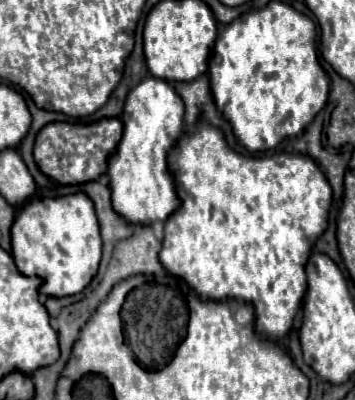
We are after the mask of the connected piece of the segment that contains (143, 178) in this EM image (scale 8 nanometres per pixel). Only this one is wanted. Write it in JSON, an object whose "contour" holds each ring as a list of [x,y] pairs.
{"contour":[[[149,76],[127,94],[121,122],[123,138],[117,152],[109,158],[107,170],[113,208],[131,224],[167,220],[167,216],[179,208],[175,184],[171,184],[171,174],[167,172],[167,152],[175,146],[183,130],[183,100],[167,80]]]}

